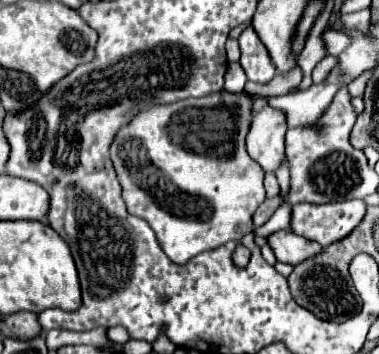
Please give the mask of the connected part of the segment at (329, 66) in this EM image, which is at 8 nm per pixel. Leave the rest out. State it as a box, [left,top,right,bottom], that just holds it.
[312,55,338,81]

